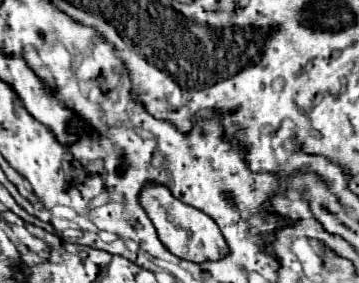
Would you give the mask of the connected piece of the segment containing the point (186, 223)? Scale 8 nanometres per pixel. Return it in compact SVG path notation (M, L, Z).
M145 183L143 189L139 191L139 205L145 209L145 213L149 215L149 219L153 221L159 233L159 239L163 241L163 245L167 245L167 249L173 255L187 259L187 261L195 261L195 263L213 261L213 259L221 259L223 255L227 255L227 243L219 227L215 225L215 221L207 217L205 213L201 213L199 209L175 199L165 185Z

